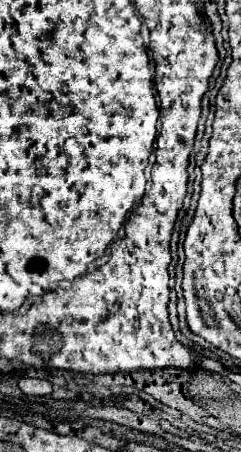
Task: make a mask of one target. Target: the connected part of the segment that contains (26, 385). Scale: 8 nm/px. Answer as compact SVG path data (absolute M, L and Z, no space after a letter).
M21 378L19 380L19 388L29 394L29 396L47 396L51 394L51 384L47 380L39 380L39 378Z

